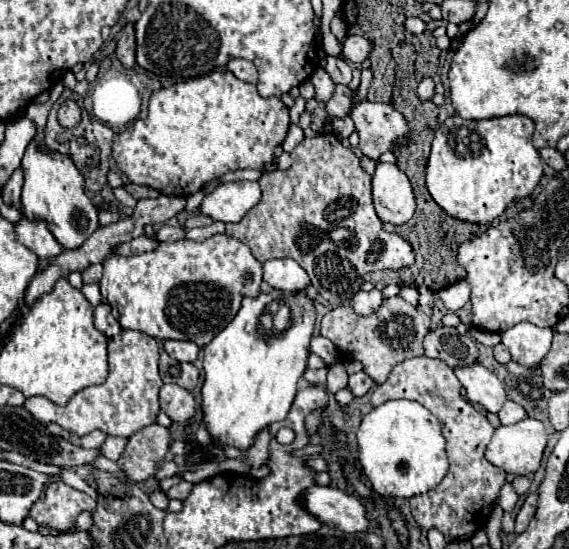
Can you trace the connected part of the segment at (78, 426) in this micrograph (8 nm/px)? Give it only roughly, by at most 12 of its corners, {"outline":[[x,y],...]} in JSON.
{"outline":[[109,341],[109,377],[63,407],[29,397],[43,425],[131,437],[159,415],[157,341]]}

